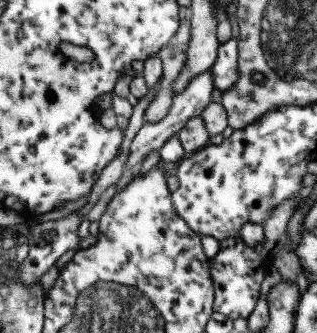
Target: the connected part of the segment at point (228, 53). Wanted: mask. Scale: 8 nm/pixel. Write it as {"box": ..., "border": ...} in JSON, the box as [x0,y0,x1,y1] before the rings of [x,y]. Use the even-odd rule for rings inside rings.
{"box":[211,37,238,91],"border":[[[232,37],[226,40],[224,44],[218,46],[218,56],[216,62],[211,66],[212,81],[214,88],[221,91],[232,88],[238,82],[238,49],[237,39]]]}

